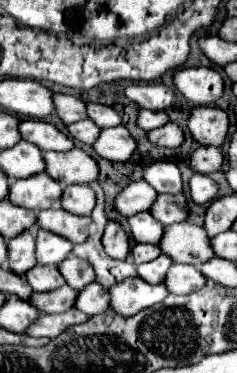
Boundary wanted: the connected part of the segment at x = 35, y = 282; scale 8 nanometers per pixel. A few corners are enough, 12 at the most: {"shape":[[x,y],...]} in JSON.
{"shape":[[52,264],[26,272],[34,292],[50,292],[66,284]]}

